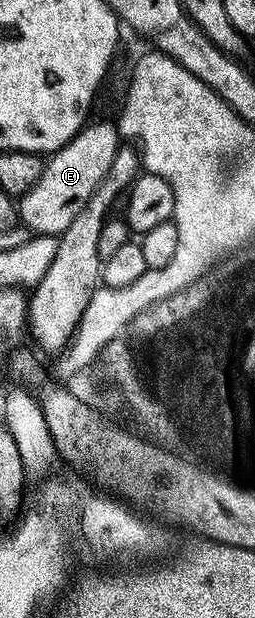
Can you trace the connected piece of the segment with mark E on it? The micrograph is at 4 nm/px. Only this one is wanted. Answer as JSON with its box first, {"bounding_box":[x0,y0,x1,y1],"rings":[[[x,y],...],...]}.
{"bounding_box":[20,123,119,236],"rings":[[[86,123],[77,136],[71,138],[71,142],[67,142],[67,146],[63,146],[58,152],[52,153],[45,160],[45,169],[39,178],[39,182],[35,182],[35,186],[31,186],[31,190],[27,190],[27,194],[20,197],[20,223],[25,225],[33,234],[60,236],[63,230],[67,230],[67,226],[71,226],[71,221],[74,220],[75,214],[79,214],[79,210],[83,210],[87,198],[93,193],[95,186],[99,186],[103,174],[107,174],[107,170],[111,170],[111,162],[115,162],[115,154],[119,147],[119,133],[112,123],[93,123]]]}

